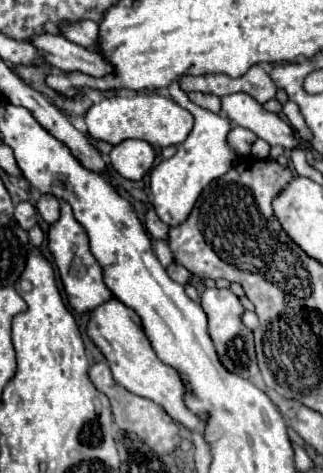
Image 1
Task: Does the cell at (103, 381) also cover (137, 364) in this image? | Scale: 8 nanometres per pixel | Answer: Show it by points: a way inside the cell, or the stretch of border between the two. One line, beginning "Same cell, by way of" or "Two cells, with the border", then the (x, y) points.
Two cells, with the border (105, 361), (110, 366), (114, 379), (122, 387), (128, 389), (130, 393), (134, 393), (134, 395), (151, 399), (154, 403), (161, 405), (165, 412)

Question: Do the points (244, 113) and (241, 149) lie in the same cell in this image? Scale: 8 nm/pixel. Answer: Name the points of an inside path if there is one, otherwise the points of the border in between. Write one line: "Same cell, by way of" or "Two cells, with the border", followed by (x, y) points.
Two cells, with the border (233, 124), (250, 129), (250, 131), (253, 131), (257, 135), (257, 137)

